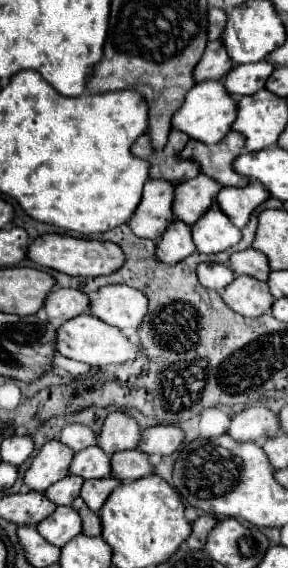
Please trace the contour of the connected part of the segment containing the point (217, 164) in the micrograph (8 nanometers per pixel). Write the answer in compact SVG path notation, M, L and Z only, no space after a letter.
M230 132L230 134L226 134L226 138L222 138L222 142L214 144L214 146L206 146L202 142L190 142L188 148L190 148L190 152L186 154L186 158L200 164L202 174L210 176L212 180L220 182L222 186L240 188L240 186L248 184L246 178L242 178L240 174L236 174L232 170L232 160L244 148L242 134Z

